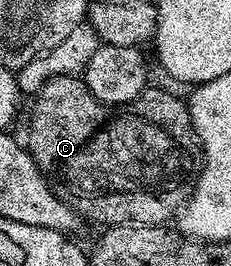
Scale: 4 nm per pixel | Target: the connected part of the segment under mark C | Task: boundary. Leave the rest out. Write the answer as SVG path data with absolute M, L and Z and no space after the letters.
M57 76L49 78L39 91L34 94L35 106L31 109L31 122L27 125L27 141L25 148L37 163L37 167L43 173L44 179L50 185L53 192L58 195L67 206L75 210L80 218L88 217L96 221L99 227L120 225L121 223L137 223L138 225L162 225L170 222L178 214L179 210L187 204L187 199L195 190L195 181L203 170L203 151L199 148L199 141L195 137L195 131L191 128L191 116L187 110L186 100L181 96L174 97L167 89L154 89L148 87L137 98L124 105L106 105L101 103L89 91L89 87L83 82L82 76Z

